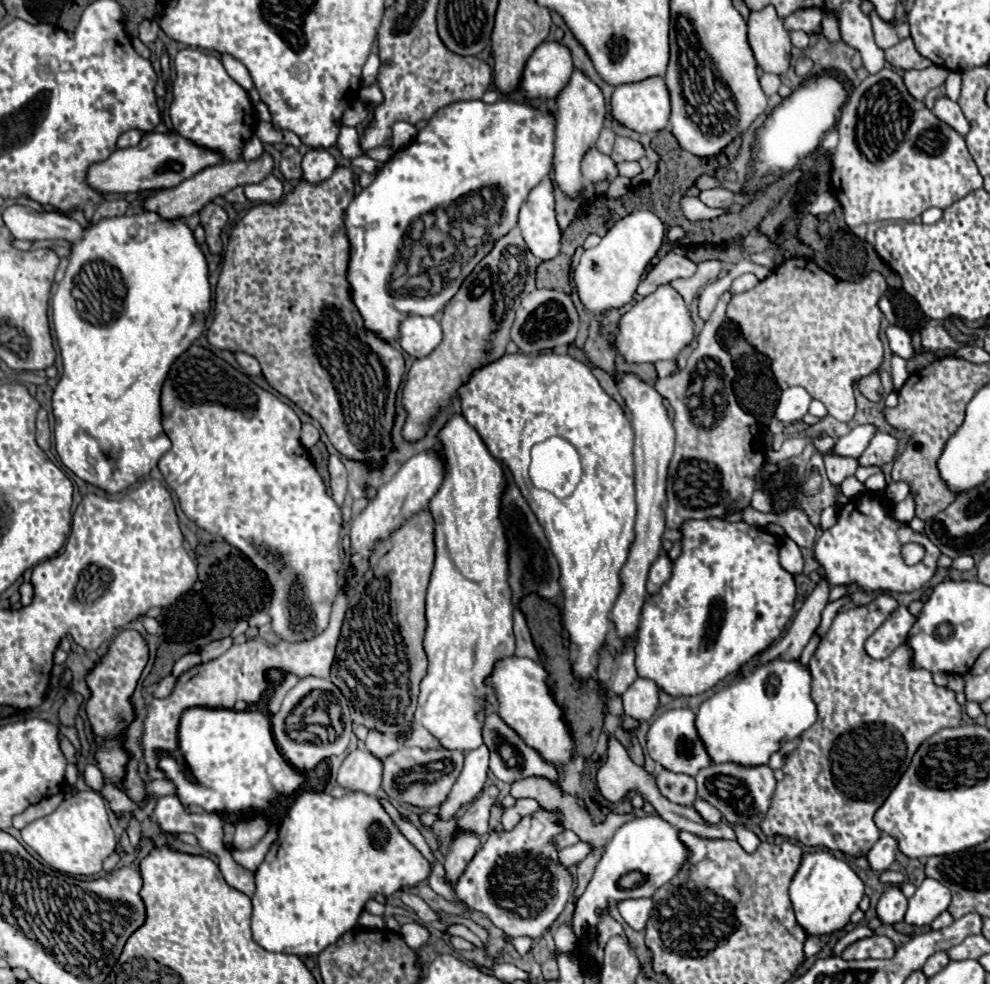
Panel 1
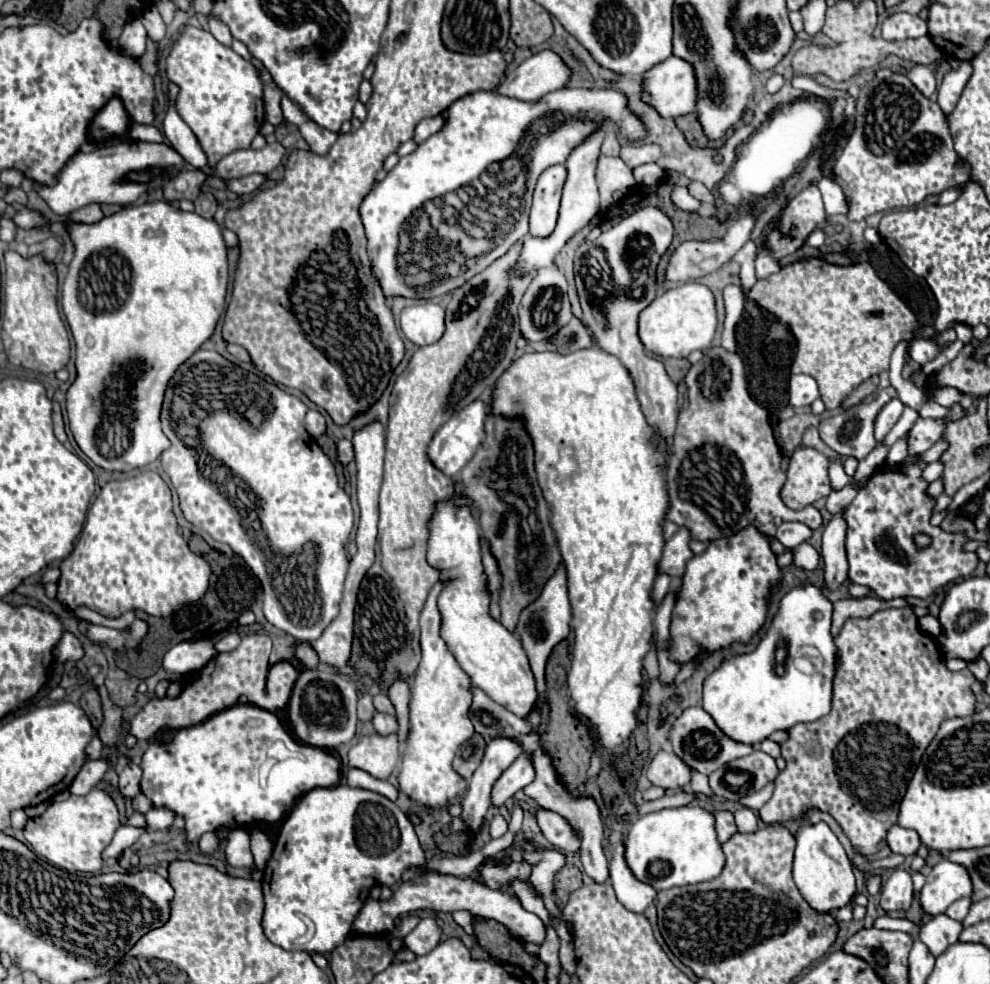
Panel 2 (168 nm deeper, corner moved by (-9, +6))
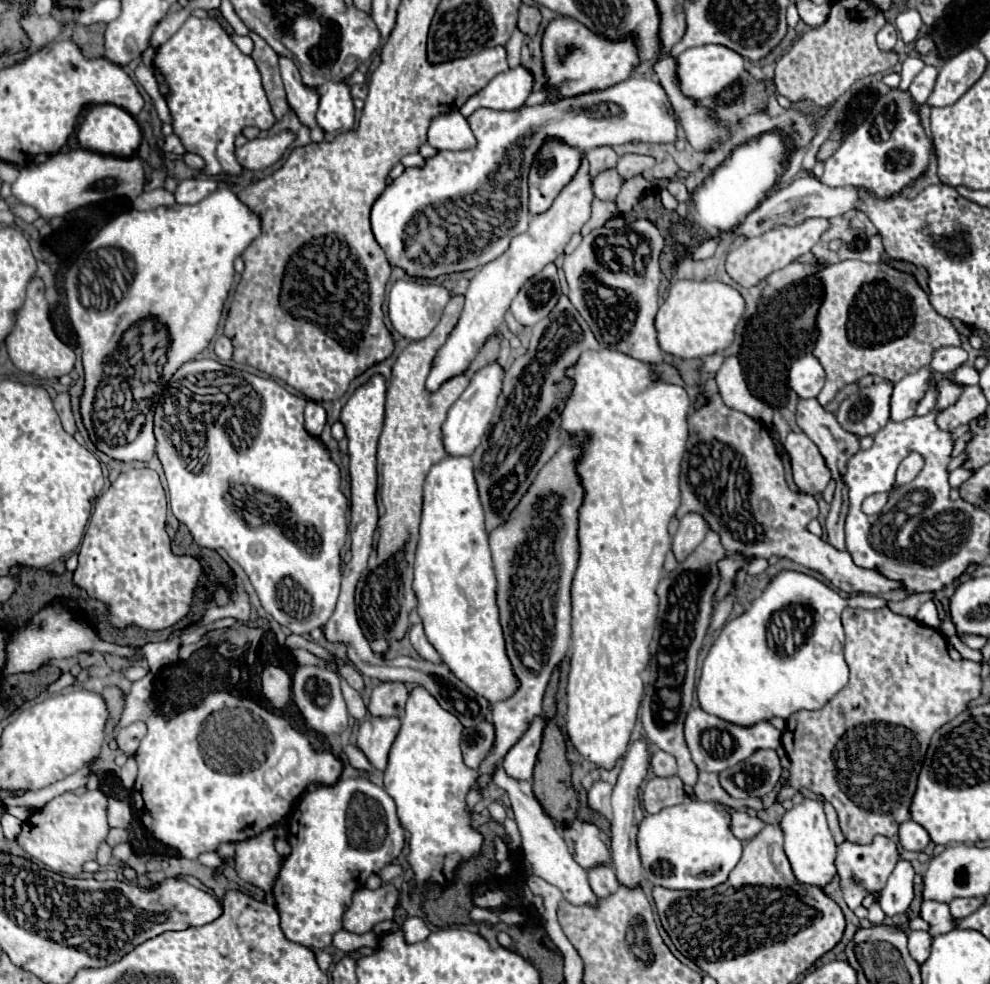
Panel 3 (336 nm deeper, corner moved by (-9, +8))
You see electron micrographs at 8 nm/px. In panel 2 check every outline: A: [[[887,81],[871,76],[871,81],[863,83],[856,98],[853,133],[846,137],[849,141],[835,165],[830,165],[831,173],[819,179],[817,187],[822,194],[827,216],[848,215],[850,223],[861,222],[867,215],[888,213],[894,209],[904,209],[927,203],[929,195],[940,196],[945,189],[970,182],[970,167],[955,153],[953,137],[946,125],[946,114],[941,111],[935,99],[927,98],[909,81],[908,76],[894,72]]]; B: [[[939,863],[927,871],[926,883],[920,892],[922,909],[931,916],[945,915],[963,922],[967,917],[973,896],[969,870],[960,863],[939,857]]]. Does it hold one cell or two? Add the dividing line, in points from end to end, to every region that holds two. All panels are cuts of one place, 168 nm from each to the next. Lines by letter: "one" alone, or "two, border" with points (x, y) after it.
A: two, border (830, 173), (846, 199), (848, 214)
B: two, border (971, 898), (965, 896), (955, 900), (944, 912)

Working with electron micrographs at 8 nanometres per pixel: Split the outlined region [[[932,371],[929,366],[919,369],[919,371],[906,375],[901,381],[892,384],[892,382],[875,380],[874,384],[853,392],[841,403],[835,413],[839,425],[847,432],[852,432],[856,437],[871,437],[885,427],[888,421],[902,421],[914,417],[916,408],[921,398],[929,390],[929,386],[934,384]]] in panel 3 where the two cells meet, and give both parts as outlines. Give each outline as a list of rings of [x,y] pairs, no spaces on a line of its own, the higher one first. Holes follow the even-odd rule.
[[[926,366],[892,384],[892,395],[890,397],[891,421],[898,422],[914,417],[921,398],[929,390],[929,386],[934,384],[933,379],[931,379],[931,372],[929,366]]]
[[[875,380],[874,384],[853,392],[835,413],[839,425],[856,437],[871,437],[890,421],[892,382]]]

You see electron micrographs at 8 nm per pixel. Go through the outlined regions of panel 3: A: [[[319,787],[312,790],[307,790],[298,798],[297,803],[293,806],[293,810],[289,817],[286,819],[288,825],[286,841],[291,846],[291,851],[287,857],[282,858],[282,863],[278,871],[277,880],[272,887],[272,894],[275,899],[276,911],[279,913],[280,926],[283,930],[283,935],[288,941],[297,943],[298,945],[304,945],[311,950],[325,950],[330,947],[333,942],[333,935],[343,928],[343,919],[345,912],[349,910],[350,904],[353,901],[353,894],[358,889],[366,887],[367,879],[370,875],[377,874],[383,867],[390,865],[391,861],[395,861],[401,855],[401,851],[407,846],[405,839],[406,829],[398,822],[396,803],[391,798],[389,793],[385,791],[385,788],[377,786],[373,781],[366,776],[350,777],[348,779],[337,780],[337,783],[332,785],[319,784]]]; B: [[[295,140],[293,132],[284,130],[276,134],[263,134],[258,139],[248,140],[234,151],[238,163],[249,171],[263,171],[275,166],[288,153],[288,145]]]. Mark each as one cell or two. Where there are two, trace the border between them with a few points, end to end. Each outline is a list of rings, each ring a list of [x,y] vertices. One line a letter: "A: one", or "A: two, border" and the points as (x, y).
A: one
B: one

